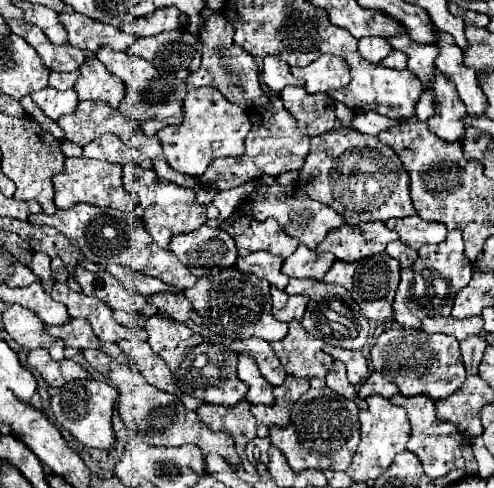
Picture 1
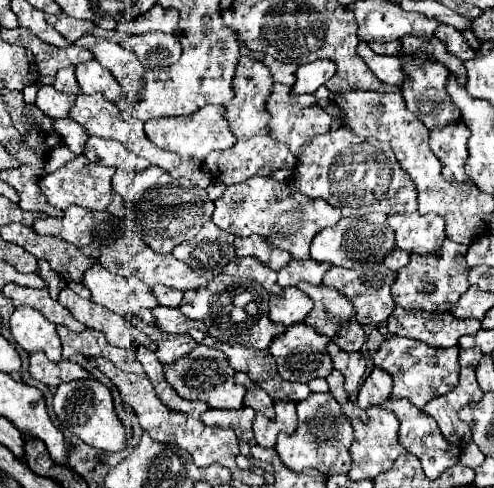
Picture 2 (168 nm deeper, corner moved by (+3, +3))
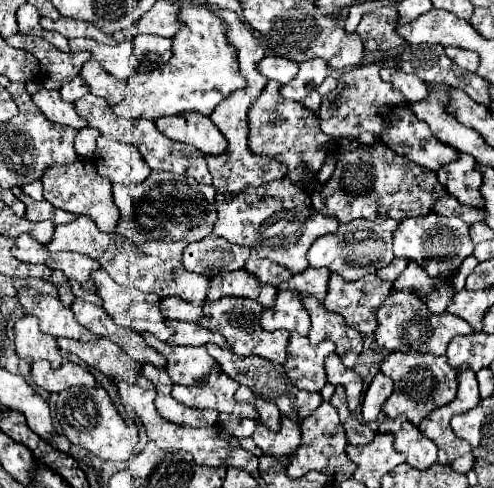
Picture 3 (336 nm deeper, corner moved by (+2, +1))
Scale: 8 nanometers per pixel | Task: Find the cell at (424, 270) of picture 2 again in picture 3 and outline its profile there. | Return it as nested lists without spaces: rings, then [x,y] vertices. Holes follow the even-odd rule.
[[[409,261],[407,269],[393,283],[393,293],[401,291],[419,297],[431,309],[431,313],[445,313],[453,297],[457,295],[457,291],[451,285],[449,273],[443,273],[439,277],[429,277],[427,271],[415,261]]]

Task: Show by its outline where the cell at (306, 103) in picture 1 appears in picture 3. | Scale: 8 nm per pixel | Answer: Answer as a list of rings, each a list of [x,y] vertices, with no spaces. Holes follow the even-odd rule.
[[[269,81],[263,93],[255,99],[255,103],[249,109],[249,145],[251,151],[257,155],[273,157],[287,165],[287,177],[293,181],[299,181],[299,187],[303,187],[303,179],[317,173],[327,157],[327,143],[331,141],[321,129],[319,129],[319,117],[305,109],[297,101],[287,101],[279,93],[281,85],[279,81]]]

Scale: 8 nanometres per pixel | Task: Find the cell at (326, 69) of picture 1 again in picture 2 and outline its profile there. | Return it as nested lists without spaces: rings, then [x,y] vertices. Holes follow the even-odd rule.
[[[318,59],[314,63],[306,63],[298,67],[296,71],[296,83],[294,83],[294,93],[314,93],[320,85],[324,85],[332,75],[336,73],[334,63],[326,59]]]

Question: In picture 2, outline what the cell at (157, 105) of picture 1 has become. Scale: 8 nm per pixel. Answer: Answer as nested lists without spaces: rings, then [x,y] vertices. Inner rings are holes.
[[[84,35],[76,43],[80,47],[86,47],[88,51],[92,51],[94,59],[116,77],[116,81],[122,85],[122,93],[124,93],[124,99],[118,101],[116,105],[120,109],[128,109],[130,101],[140,97],[142,75],[146,71],[142,67],[142,63],[138,61],[138,57],[134,55],[134,51],[130,51],[118,43],[98,39],[94,35]]]

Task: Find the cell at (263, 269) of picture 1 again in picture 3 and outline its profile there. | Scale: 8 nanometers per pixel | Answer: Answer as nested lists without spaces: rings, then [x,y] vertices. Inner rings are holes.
[[[237,269],[231,273],[221,273],[211,279],[211,289],[207,299],[215,301],[223,295],[257,299],[259,303],[263,303],[263,307],[267,307],[267,305],[275,305],[277,289],[273,285],[257,281],[257,277],[253,277],[245,269]]]

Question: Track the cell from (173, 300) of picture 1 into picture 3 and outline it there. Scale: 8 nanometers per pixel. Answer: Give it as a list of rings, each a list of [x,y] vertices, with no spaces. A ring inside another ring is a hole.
[[[167,321],[167,325],[175,331],[169,337],[169,345],[205,345],[215,343],[219,347],[227,347],[227,341],[223,341],[223,335],[213,333],[209,329],[203,329],[197,323],[185,323],[185,321]]]

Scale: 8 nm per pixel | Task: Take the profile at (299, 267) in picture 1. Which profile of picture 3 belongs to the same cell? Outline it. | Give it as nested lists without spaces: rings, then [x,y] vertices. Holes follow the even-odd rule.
[[[305,269],[299,275],[293,275],[287,281],[287,289],[297,289],[303,297],[305,295],[315,295],[321,303],[327,293],[327,283],[329,283],[329,269]]]

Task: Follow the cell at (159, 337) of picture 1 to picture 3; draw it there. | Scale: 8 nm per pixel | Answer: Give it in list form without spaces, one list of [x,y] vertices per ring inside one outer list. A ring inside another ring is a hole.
[[[171,347],[167,351],[167,373],[173,383],[195,385],[199,383],[213,367],[219,369],[217,361],[203,347]]]

